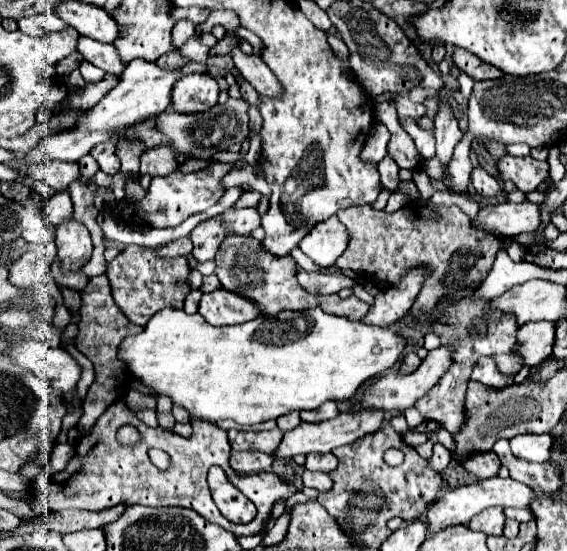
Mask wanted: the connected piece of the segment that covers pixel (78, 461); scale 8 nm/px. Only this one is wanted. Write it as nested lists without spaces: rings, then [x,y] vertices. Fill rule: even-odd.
[[[115,401],[111,403],[103,415],[97,419],[97,423],[91,427],[89,435],[81,437],[81,441],[75,447],[75,455],[69,459],[67,463],[67,471],[69,477],[65,477],[63,471],[61,473],[49,473],[49,477],[53,477],[53,481],[57,481],[59,489],[53,495],[51,501],[51,509],[83,509],[83,511],[105,511],[109,507],[115,507],[119,503],[125,505],[145,505],[145,507],[169,507],[169,505],[179,505],[179,507],[187,507],[197,511],[199,515],[203,515],[207,521],[235,533],[235,535],[255,535],[261,531],[263,523],[269,519],[271,507],[279,501],[279,499],[289,499],[297,489],[293,483],[285,483],[283,477],[279,477],[277,473],[253,473],[253,475],[239,475],[231,469],[229,465],[229,441],[227,441],[227,431],[219,429],[215,423],[211,421],[203,421],[203,419],[191,419],[193,425],[193,437],[185,439],[181,435],[163,431],[161,427],[151,429],[147,427],[141,419],[137,419],[131,411],[127,411],[123,401]],[[121,425],[133,425],[139,429],[141,433],[141,443],[137,443],[135,447],[123,447],[117,443],[115,439],[115,431]],[[151,447],[159,447],[163,451],[169,453],[171,457],[171,467],[167,471],[159,471],[151,461],[147,451]],[[211,465],[219,465],[225,469],[229,481],[247,497],[253,501],[253,505],[257,507],[257,517],[247,523],[247,525],[237,525],[229,519],[225,519],[221,515],[221,511],[217,509],[215,501],[211,499],[211,491],[207,485],[207,471]]]

